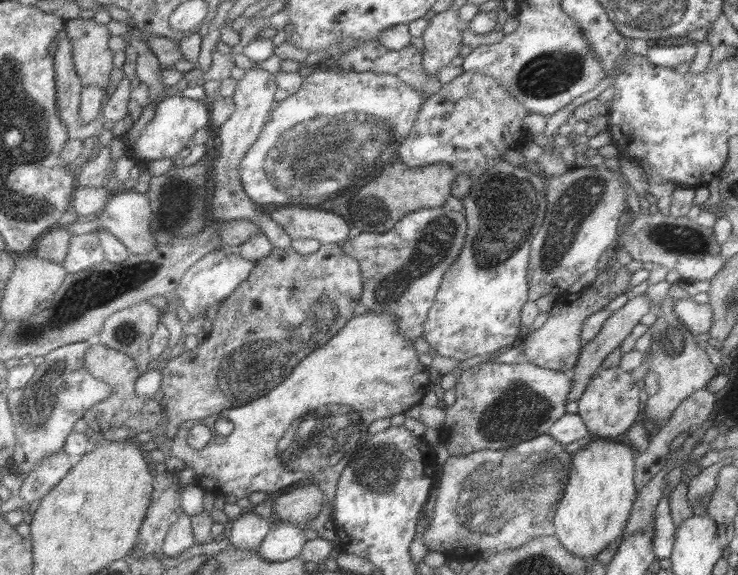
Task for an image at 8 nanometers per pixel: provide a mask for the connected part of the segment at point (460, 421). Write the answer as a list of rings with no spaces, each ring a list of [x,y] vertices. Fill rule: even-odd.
[[[531,362],[481,363],[461,372],[454,390],[456,401],[445,410],[443,445],[450,456],[475,451],[509,449],[532,436],[547,434],[551,424],[562,419],[565,398],[571,388],[569,374],[541,368]]]

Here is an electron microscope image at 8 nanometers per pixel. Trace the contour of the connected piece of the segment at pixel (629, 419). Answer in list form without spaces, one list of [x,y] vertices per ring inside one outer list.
[[[619,366],[599,368],[587,382],[583,394],[577,399],[576,414],[591,436],[611,438],[611,436],[623,434],[635,424],[635,418],[642,407],[639,402],[641,392],[629,372],[623,372]]]

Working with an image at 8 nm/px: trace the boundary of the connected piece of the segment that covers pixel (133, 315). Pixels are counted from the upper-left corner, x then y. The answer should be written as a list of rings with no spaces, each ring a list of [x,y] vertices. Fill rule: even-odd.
[[[141,301],[109,316],[97,340],[134,357],[139,370],[146,373],[152,359],[151,341],[161,324],[161,313],[151,302]]]

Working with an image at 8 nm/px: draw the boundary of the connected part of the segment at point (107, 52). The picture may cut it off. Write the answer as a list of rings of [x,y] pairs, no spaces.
[[[75,18],[67,22],[66,32],[73,41],[73,52],[77,67],[77,72],[83,81],[83,86],[97,84],[99,87],[111,92],[111,70],[115,67],[115,53],[109,48],[109,38],[111,32],[106,24],[101,24],[97,20]]]

